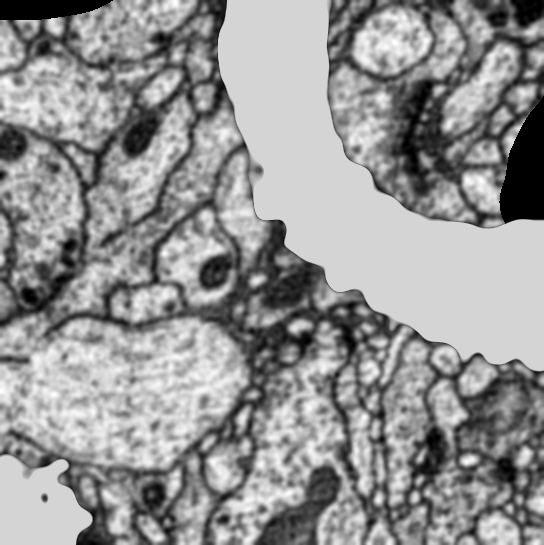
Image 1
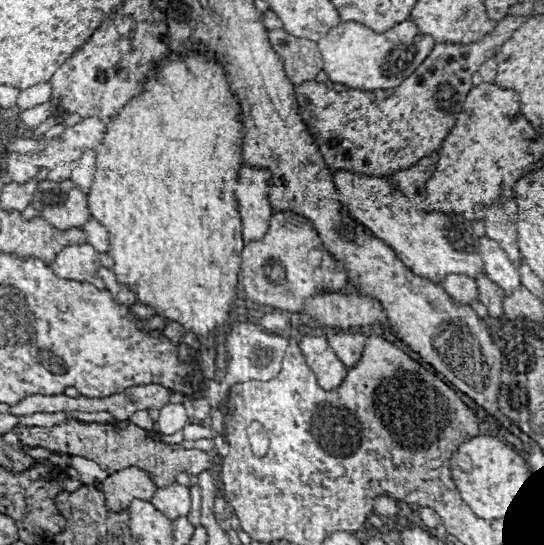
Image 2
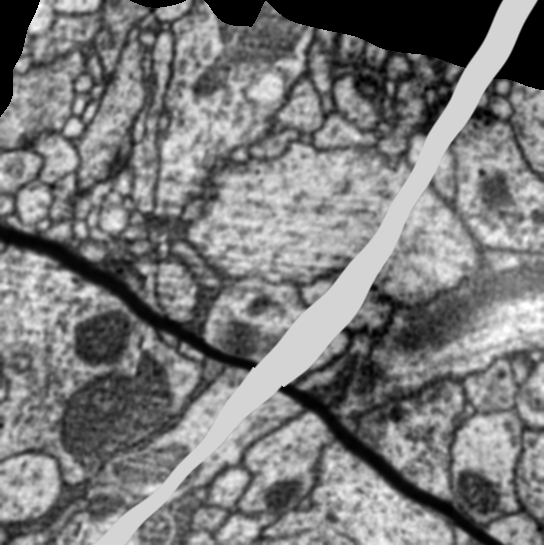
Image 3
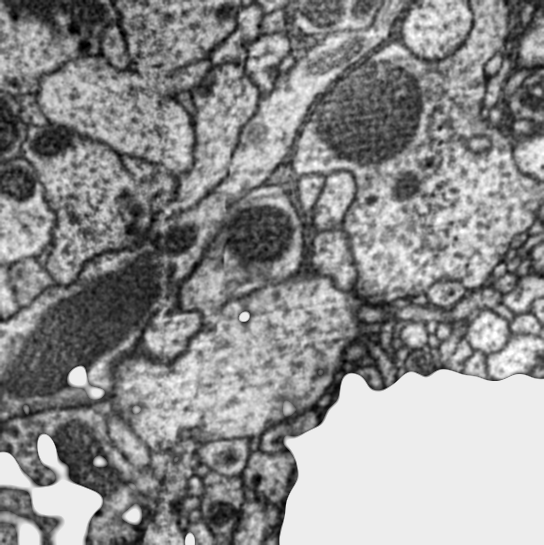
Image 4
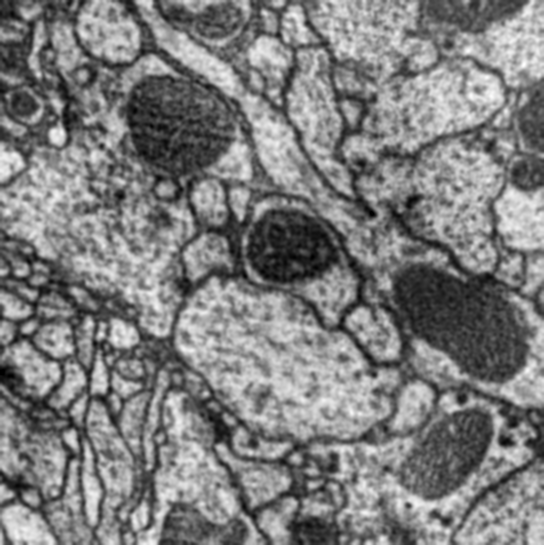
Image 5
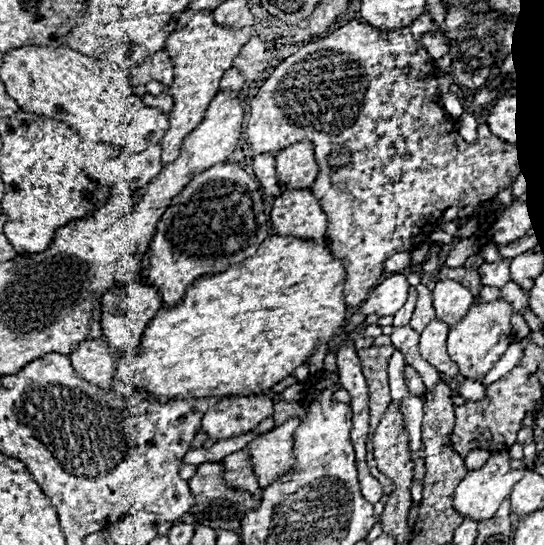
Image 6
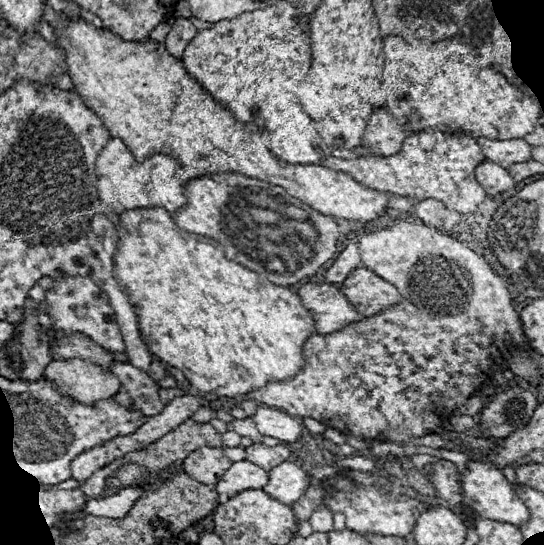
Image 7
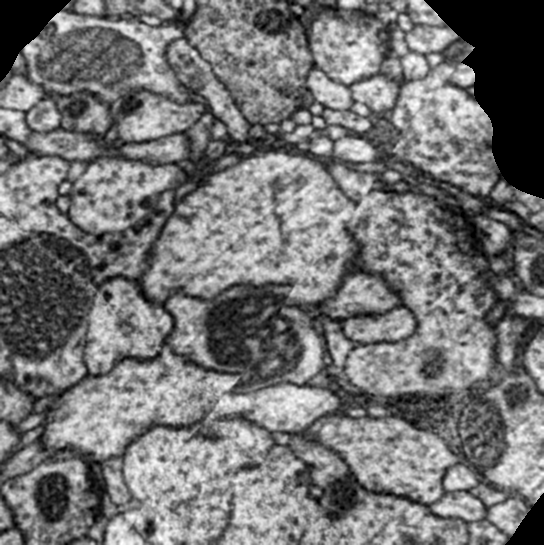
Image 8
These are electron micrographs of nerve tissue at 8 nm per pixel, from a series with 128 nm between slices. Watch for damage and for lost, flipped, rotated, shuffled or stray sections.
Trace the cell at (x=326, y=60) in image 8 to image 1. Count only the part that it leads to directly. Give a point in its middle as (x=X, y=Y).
(x=481, y=371)

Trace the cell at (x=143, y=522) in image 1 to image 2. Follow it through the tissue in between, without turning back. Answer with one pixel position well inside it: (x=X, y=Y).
(x=15, y=198)

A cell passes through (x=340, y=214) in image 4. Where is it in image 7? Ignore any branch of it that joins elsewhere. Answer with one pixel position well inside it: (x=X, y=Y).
(x=370, y=294)

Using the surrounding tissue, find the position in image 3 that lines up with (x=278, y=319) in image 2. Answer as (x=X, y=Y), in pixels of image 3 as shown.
(x=209, y=307)

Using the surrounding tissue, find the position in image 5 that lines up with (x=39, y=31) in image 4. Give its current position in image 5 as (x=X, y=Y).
(x=502, y=22)

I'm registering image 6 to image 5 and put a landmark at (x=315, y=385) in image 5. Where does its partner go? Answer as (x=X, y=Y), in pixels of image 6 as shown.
(x=193, y=356)

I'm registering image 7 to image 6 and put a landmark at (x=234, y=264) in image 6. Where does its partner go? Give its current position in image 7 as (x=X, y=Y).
(x=245, y=264)

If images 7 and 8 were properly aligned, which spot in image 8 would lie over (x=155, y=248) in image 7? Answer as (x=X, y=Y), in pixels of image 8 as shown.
(x=166, y=275)

